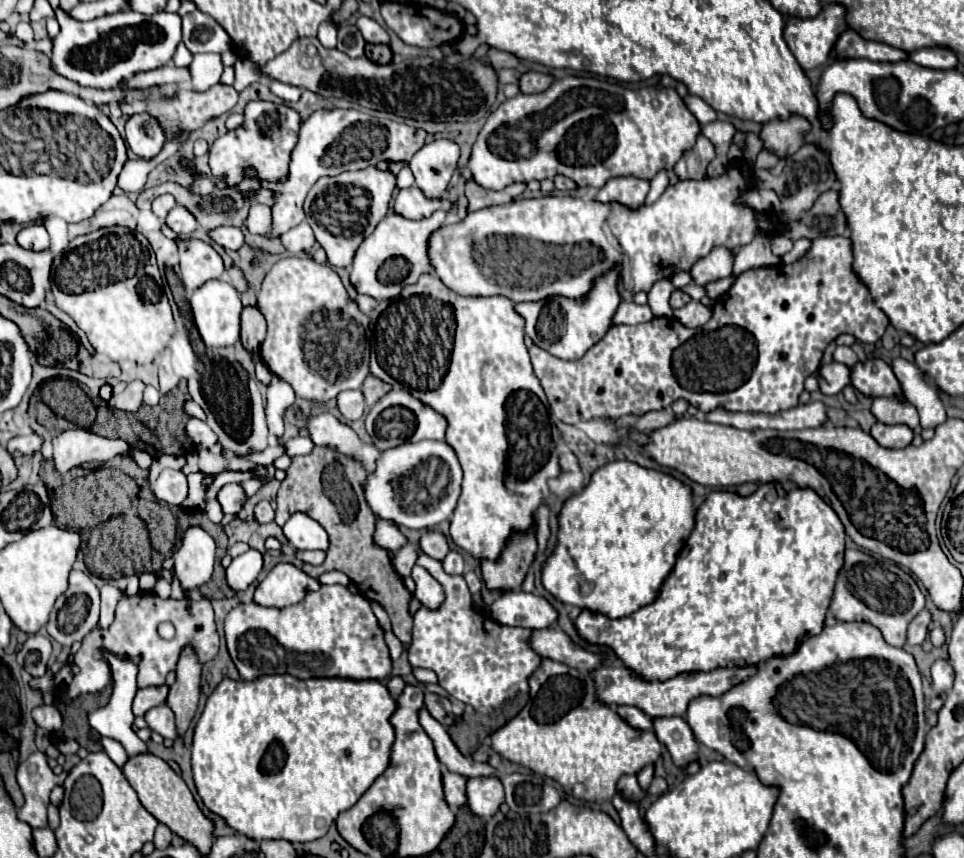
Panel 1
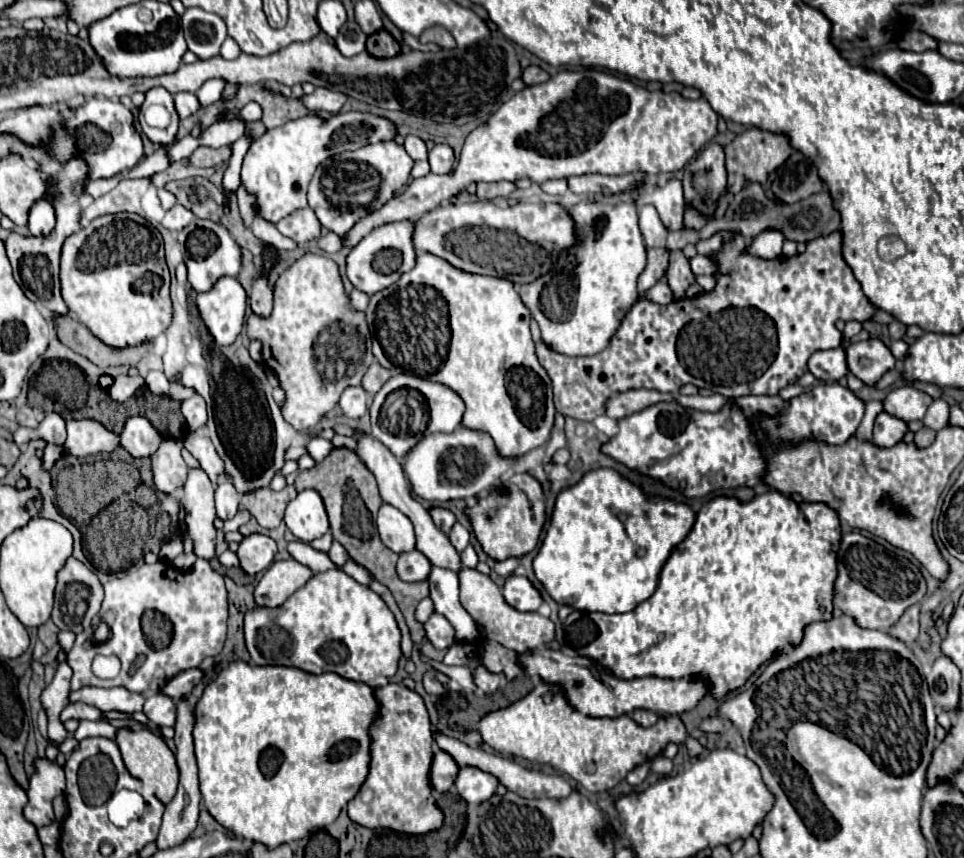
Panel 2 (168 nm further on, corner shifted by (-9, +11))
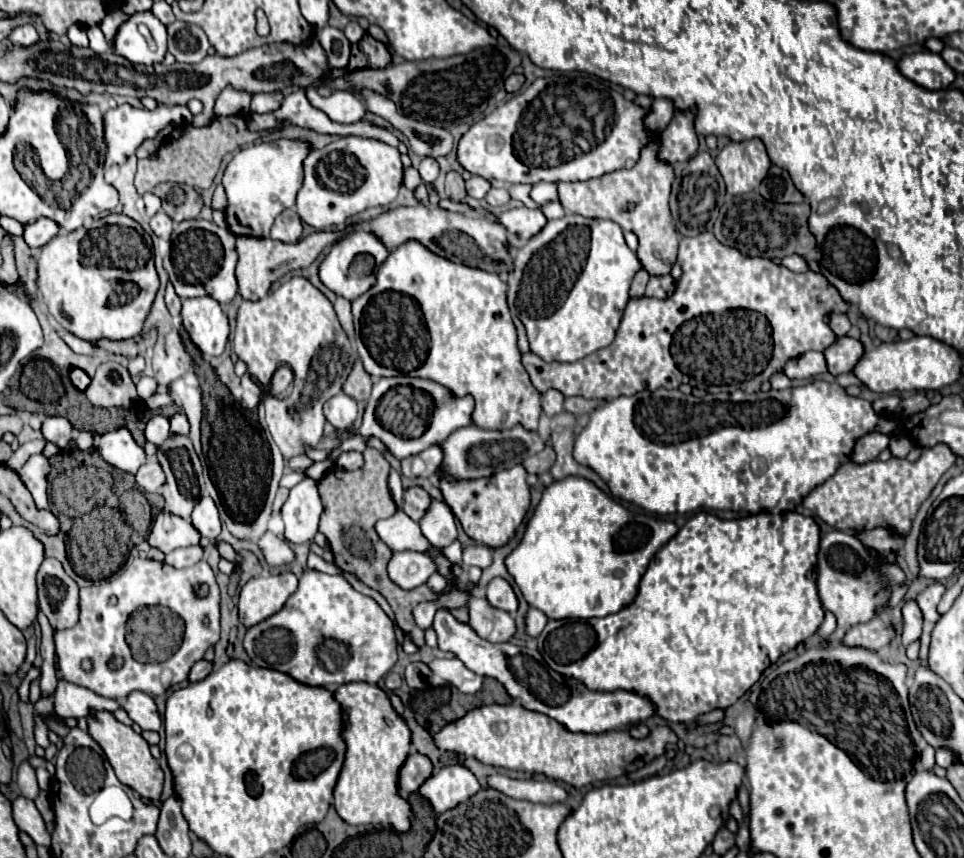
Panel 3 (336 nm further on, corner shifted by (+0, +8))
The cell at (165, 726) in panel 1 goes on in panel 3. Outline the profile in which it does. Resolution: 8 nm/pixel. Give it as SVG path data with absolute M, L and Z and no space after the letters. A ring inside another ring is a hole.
M132 692L124 706L122 706L130 718L142 728L142 730L160 730L162 728L162 716L158 712L158 706L152 696L144 692Z

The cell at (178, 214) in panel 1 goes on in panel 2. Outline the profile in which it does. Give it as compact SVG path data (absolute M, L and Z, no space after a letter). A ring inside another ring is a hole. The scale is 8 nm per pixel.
M177 203L175 207L171 207L171 209L165 213L161 225L167 227L169 231L181 231L183 227L187 227L187 225L191 223L191 219L193 219L191 211L187 211L185 207L179 207L179 203Z

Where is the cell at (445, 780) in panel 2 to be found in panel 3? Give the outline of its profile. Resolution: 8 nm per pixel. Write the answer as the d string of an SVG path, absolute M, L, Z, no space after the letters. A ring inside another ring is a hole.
M412 750L408 760L404 762L402 770L400 770L400 792L404 798L408 798L412 792L418 792L422 782L426 782L426 778L430 778L434 766L432 760L424 754L420 754L418 750Z

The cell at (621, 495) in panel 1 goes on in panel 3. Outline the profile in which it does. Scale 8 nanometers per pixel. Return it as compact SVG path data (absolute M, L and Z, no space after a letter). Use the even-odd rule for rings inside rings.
M564 478L550 484L536 506L520 546L506 558L506 568L520 586L530 606L542 610L548 618L594 618L616 614L638 594L638 584L650 558L678 532L672 520L642 514L634 516L622 504L614 502L604 490L586 482L586 478Z

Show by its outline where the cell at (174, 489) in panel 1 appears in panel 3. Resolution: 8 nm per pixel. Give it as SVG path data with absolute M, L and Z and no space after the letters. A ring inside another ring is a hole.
M158 460L140 466L140 470L136 472L136 482L144 492L158 492L166 482L162 474L162 466L158 466Z

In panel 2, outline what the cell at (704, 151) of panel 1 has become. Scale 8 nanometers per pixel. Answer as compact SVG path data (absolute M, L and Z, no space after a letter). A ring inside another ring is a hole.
M711 143L693 159L693 163L685 167L683 173L685 203L689 209L695 209L705 217L713 217L719 199L727 191L725 187L727 187L725 153L721 145Z

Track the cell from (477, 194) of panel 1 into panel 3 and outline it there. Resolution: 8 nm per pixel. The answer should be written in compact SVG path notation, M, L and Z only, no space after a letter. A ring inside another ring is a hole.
M472 176L472 178L466 182L466 192L468 192L472 198L478 198L478 200L482 200L482 198L488 194L490 188L492 188L492 184L490 184L488 180L484 180L484 178L478 178L478 176Z

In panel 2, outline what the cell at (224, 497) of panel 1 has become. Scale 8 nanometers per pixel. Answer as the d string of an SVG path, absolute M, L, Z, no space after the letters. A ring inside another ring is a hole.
M223 483L215 489L215 509L219 519L225 521L235 517L237 505L239 505L239 495L235 495L235 487L231 487L231 483Z

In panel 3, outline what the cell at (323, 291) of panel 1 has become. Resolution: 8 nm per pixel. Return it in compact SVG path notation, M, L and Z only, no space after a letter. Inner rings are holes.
M294 276L288 282L280 284L278 290L266 294L258 302L248 302L244 300L238 308L238 318L236 318L236 336L234 336L234 352L238 354L240 360L248 364L248 372L252 378L258 380L258 384L268 390L272 374L280 364L288 364L294 372L294 390L288 398L276 398L272 394L264 394L264 406L266 406L266 422L270 426L270 432L280 446L284 458L292 458L296 454L304 454L306 446L318 444L322 438L322 430L326 424L322 406L328 398L336 396L342 392L342 386L352 370L354 364L354 346L350 338L346 336L344 330L336 330L334 326L338 324L336 312L328 298L306 278Z

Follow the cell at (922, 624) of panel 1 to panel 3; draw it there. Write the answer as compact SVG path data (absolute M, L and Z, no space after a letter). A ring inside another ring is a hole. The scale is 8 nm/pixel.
M876 616L868 624L858 624L850 628L850 632L844 638L844 644L862 646L868 650L880 650L888 646L894 638L896 638L896 630L888 622L884 622L880 616Z

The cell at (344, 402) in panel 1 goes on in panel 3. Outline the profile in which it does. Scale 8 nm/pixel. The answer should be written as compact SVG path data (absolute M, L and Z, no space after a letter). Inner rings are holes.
M338 394L338 396L334 396L334 398L330 398L326 402L324 416L338 430L350 428L352 422L356 420L356 416L358 416L356 400L350 398L350 396L346 396L346 394Z

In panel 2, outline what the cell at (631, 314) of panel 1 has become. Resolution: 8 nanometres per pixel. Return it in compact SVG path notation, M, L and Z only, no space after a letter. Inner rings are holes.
M659 281L655 287L651 287L645 295L647 299L651 299L653 303L659 303L659 305L667 305L671 303L671 287L667 285L667 281Z

